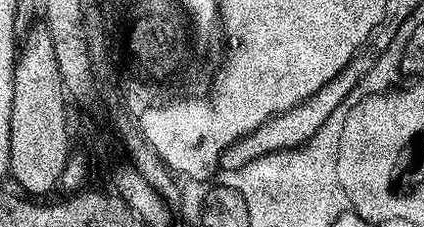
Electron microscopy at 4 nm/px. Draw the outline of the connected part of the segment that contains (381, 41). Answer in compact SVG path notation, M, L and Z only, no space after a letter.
M387 23L385 27L379 27L379 31L371 31L371 35L365 41L362 49L349 60L347 65L333 79L323 83L319 87L319 91L315 91L306 101L295 107L277 113L271 119L259 123L259 127L255 127L255 131L235 139L224 151L228 168L238 169L251 163L251 159L259 159L263 155L274 153L279 149L294 149L299 145L306 145L311 139L311 135L315 135L315 131L319 131L319 127L323 127L323 123L327 123L327 115L331 115L331 111L335 111L335 107L339 107L339 103L343 103L345 96L357 86L357 80L377 62L378 57L381 56L383 50L387 48L396 34L397 29L391 23Z

